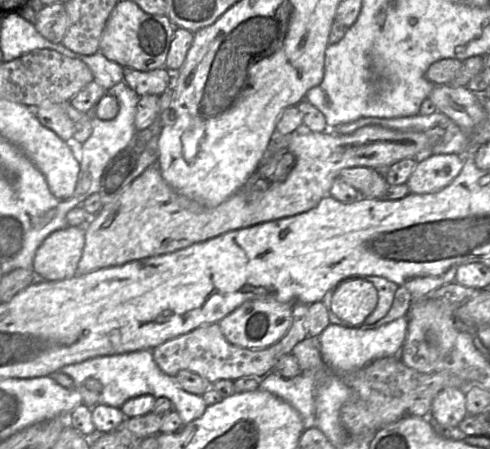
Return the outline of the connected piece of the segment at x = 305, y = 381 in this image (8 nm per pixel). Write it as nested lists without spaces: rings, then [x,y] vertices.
[[[305,370],[294,378],[283,378],[271,371],[261,378],[259,389],[268,391],[289,403],[302,417],[305,429],[314,426],[318,375]]]

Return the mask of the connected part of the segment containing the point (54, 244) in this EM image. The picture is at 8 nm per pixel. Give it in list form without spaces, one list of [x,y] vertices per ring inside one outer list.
[[[67,226],[52,232],[36,250],[32,270],[37,279],[64,280],[77,274],[84,247],[84,231]]]

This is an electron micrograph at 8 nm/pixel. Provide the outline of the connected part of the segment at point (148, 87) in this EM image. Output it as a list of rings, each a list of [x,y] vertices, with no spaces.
[[[124,67],[123,73],[123,81],[140,97],[150,94],[160,96],[167,88],[170,88],[170,76],[167,68],[142,72]]]

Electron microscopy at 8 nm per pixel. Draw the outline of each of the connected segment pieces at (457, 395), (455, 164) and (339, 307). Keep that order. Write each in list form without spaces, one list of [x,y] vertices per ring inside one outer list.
[[[444,388],[432,402],[431,416],[443,427],[458,427],[467,414],[465,389]]]
[[[425,154],[418,158],[406,184],[409,194],[435,193],[458,176],[464,166],[464,156],[458,154]]]
[[[355,277],[342,281],[331,299],[334,314],[351,324],[360,326],[374,311],[378,303],[376,287],[366,277]]]

